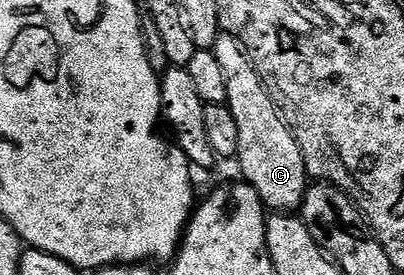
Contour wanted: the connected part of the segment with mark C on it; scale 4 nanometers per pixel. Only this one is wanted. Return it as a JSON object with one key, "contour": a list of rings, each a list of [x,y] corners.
{"contour":[[[221,34],[214,48],[218,65],[226,73],[226,93],[228,108],[238,121],[238,153],[243,182],[250,184],[272,213],[296,213],[304,204],[304,195],[309,189],[310,180],[302,149],[292,136],[292,130],[285,123],[275,101],[268,96],[268,88],[260,80],[247,51],[233,35]]]}

